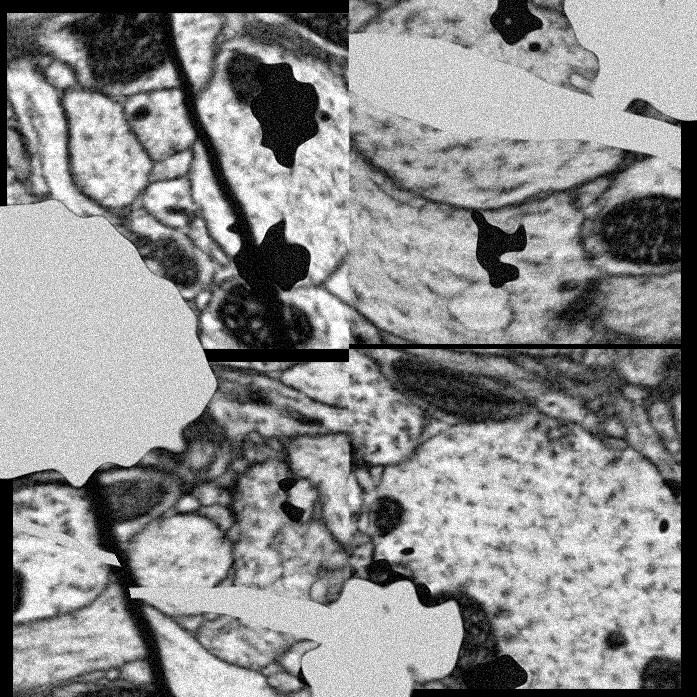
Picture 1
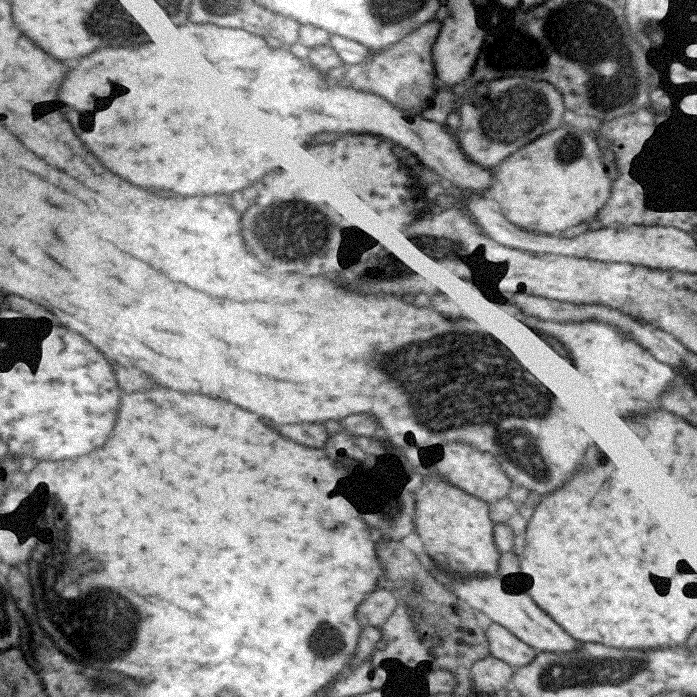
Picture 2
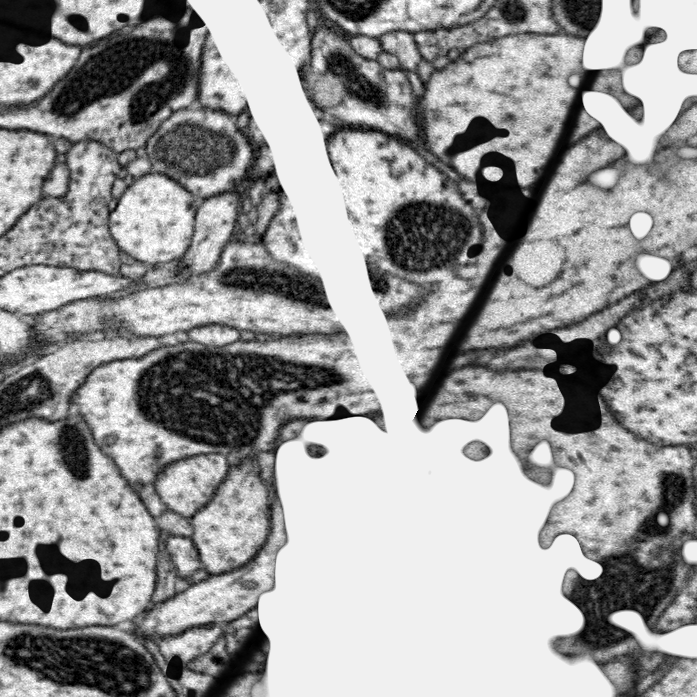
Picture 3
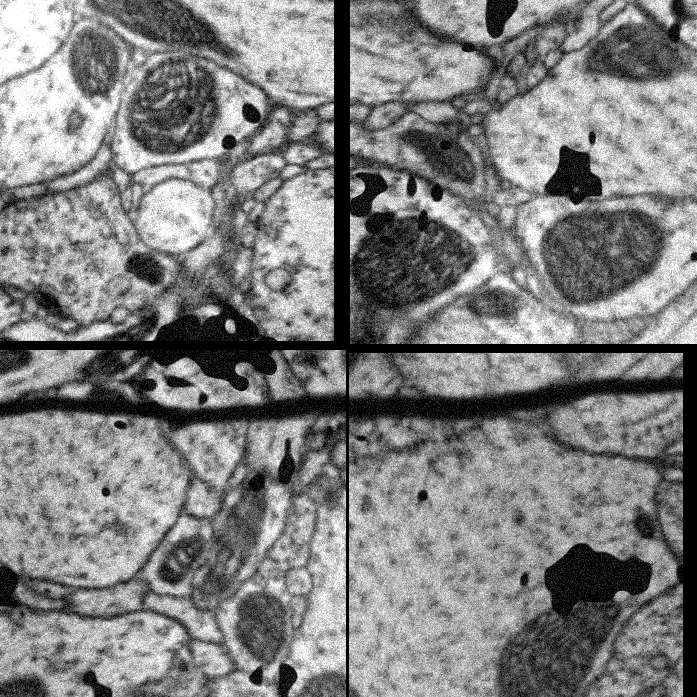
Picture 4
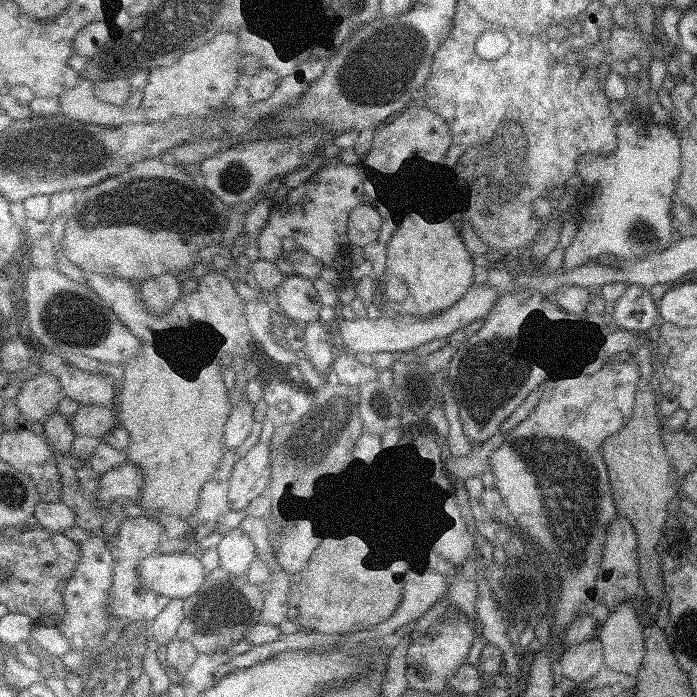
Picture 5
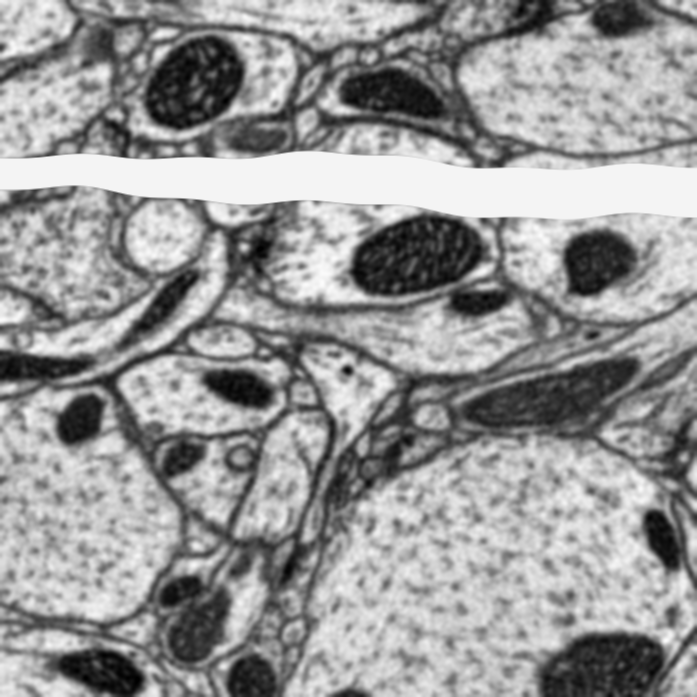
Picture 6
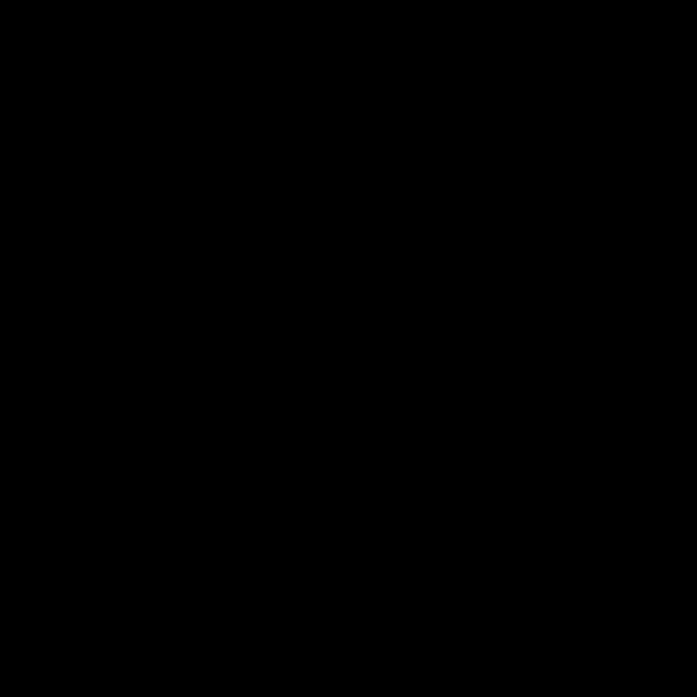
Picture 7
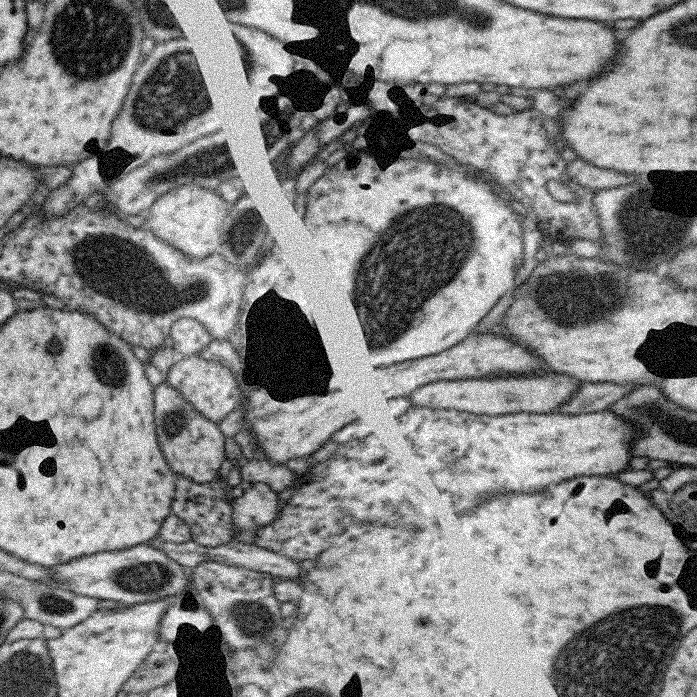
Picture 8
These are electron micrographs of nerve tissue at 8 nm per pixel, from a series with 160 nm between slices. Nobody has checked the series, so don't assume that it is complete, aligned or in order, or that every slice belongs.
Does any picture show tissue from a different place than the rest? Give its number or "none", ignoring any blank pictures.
5

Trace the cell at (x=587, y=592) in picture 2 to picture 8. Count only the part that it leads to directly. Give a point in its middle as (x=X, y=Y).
(x=87, y=467)

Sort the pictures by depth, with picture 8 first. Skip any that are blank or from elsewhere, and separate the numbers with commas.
8, 4, 6, 1, 3, 2

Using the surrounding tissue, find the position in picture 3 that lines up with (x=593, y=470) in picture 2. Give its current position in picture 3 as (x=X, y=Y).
(x=81, y=472)

